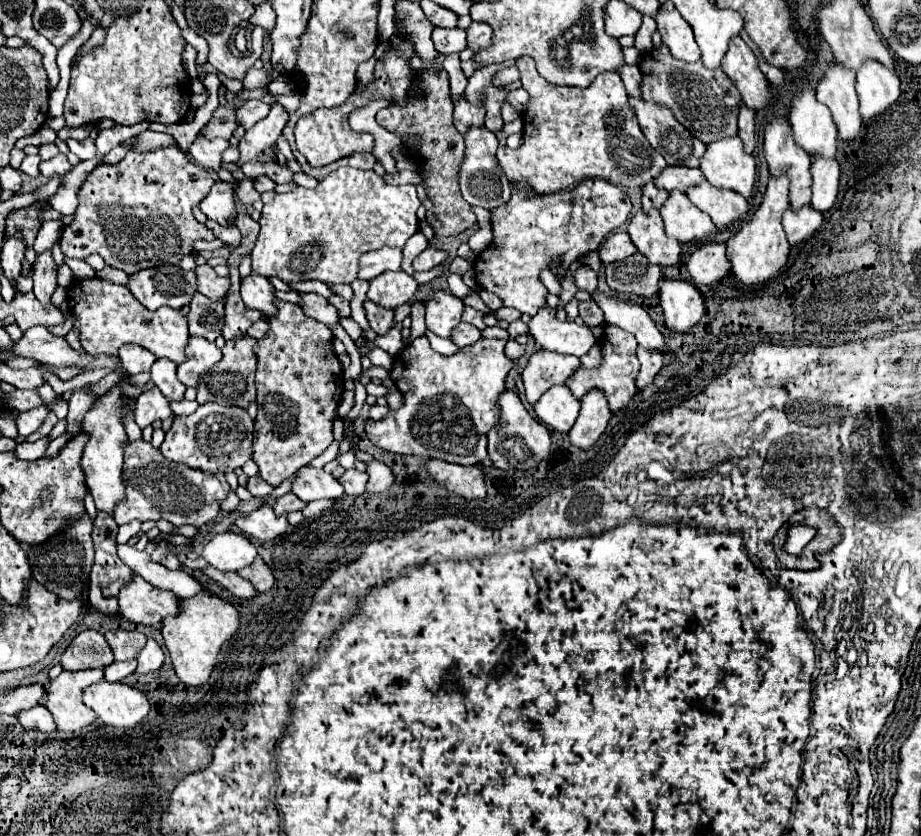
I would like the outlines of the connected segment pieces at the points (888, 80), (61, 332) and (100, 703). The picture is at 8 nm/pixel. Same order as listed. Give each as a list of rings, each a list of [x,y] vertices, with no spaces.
[[[865,61],[857,71],[859,113],[863,121],[871,121],[887,111],[899,99],[899,79],[893,71],[877,61]]]
[[[72,313],[69,314],[69,317],[65,320],[65,323],[61,325],[56,325],[53,327],[48,327],[50,333],[60,337],[65,337],[74,325],[75,317]]]
[[[101,681],[85,689],[83,703],[97,713],[109,727],[133,729],[149,713],[147,697],[129,685]]]

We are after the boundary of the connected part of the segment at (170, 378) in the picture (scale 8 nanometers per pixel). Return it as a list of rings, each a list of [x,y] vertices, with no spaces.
[[[157,359],[153,363],[151,381],[169,401],[179,401],[185,395],[185,385],[177,379],[177,365],[169,359]]]

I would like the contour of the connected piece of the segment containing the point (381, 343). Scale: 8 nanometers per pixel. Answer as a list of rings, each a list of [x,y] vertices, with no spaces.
[[[402,323],[395,324],[387,334],[378,335],[374,341],[371,342],[371,347],[380,347],[387,351],[391,356],[395,357],[404,349],[402,342],[401,330]]]

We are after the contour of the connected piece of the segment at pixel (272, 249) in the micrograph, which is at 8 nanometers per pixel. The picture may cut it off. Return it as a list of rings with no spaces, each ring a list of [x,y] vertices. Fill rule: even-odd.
[[[339,167],[327,175],[315,189],[295,189],[275,195],[273,203],[261,211],[261,233],[251,251],[251,267],[263,277],[301,277],[301,281],[317,279],[329,285],[349,285],[357,277],[357,261],[365,251],[375,251],[385,245],[403,247],[417,231],[415,211],[421,205],[415,185],[387,185],[375,171],[361,171],[353,167]]]

